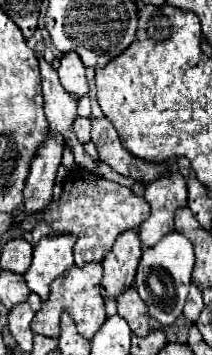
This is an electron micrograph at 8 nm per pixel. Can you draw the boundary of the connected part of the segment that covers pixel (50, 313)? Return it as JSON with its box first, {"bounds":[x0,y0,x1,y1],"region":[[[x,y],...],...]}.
{"bounds":[31,263,105,339],"region":[[[89,263],[83,267],[73,267],[65,271],[57,281],[51,285],[51,295],[43,303],[43,307],[35,313],[31,321],[31,331],[37,335],[45,337],[59,337],[59,325],[61,325],[61,313],[67,311],[73,321],[79,327],[79,335],[85,339],[93,339],[93,335],[99,331],[99,327],[105,323],[105,303],[101,297],[101,277],[103,277],[103,267],[101,263]]]}

